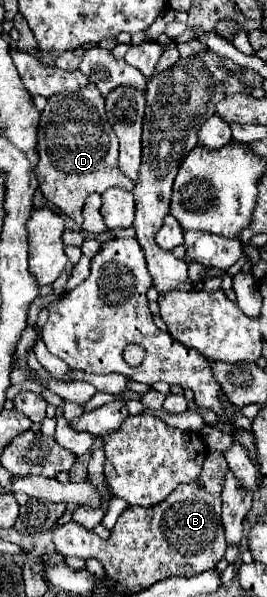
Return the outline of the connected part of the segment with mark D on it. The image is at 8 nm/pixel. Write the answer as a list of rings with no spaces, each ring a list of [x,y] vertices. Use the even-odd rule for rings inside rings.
[[[93,83],[85,85],[81,91],[75,91],[75,93],[65,91],[47,99],[47,107],[41,113],[41,121],[37,127],[37,149],[39,149],[39,163],[35,173],[43,195],[75,221],[81,219],[81,209],[85,205],[85,199],[91,193],[103,193],[111,187],[133,191],[135,187],[135,183],[127,175],[123,175],[117,165],[117,137],[105,115],[105,99]]]

